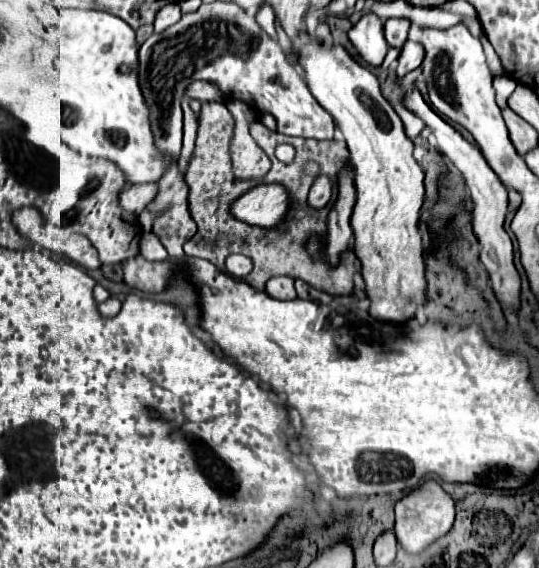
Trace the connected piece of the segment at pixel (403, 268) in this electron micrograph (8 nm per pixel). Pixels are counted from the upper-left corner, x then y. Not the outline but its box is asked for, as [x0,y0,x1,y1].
[293,33,425,319]

